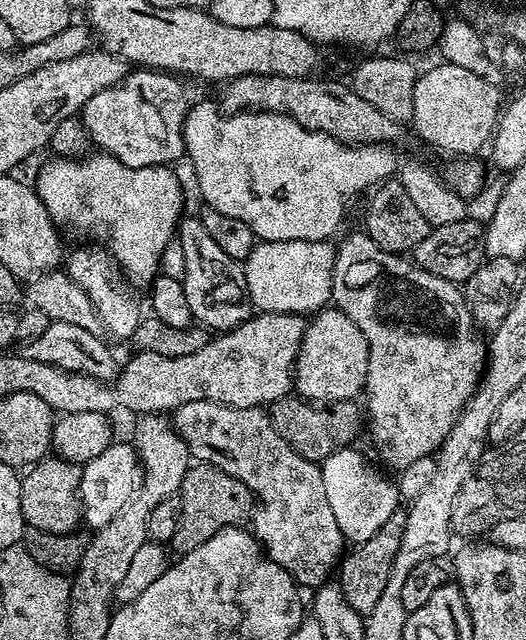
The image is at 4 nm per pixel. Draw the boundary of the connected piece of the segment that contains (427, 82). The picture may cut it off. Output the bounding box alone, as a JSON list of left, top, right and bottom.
[411,63,502,156]

